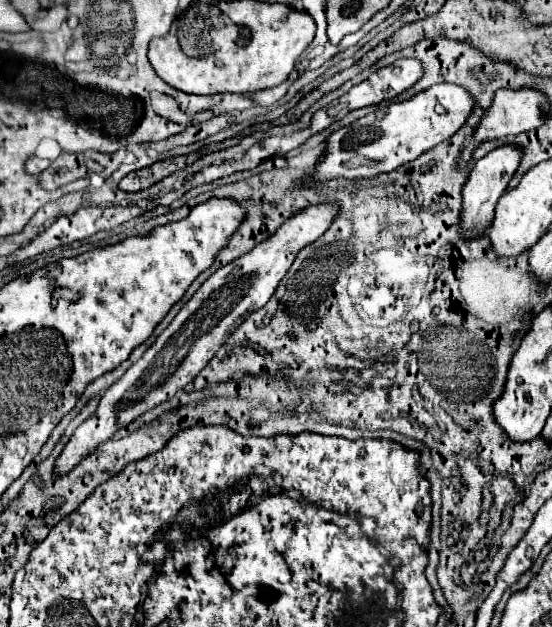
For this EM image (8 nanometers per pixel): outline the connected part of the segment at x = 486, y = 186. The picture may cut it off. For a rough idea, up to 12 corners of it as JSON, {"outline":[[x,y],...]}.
{"outline":[[520,148],[480,158],[462,186],[462,238],[482,236]]}

